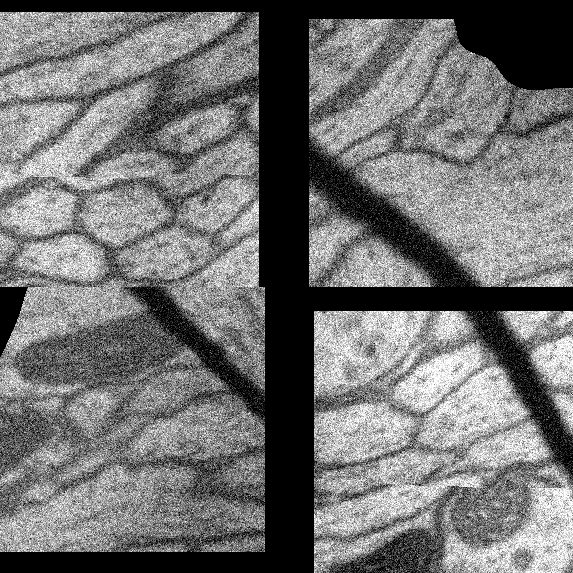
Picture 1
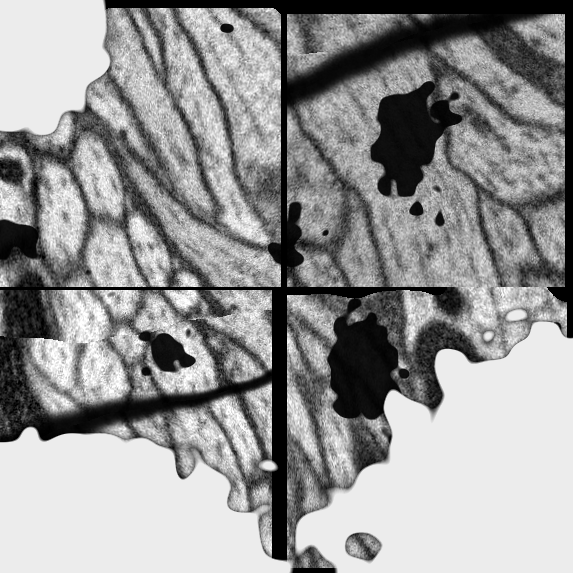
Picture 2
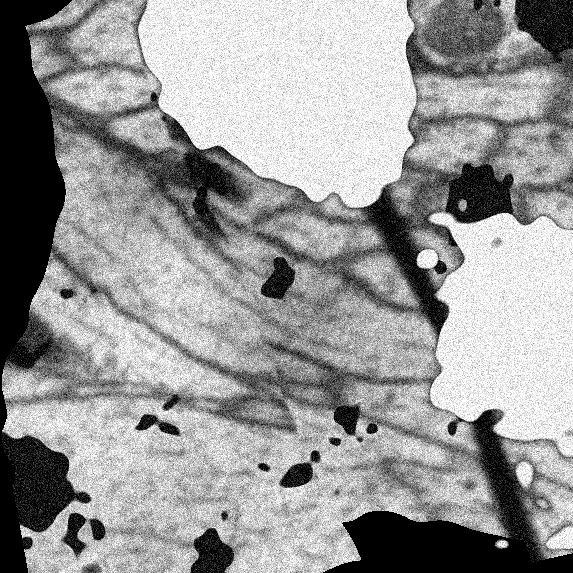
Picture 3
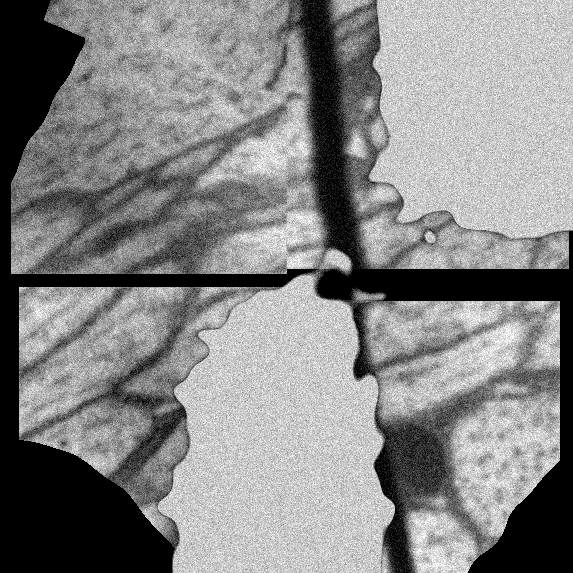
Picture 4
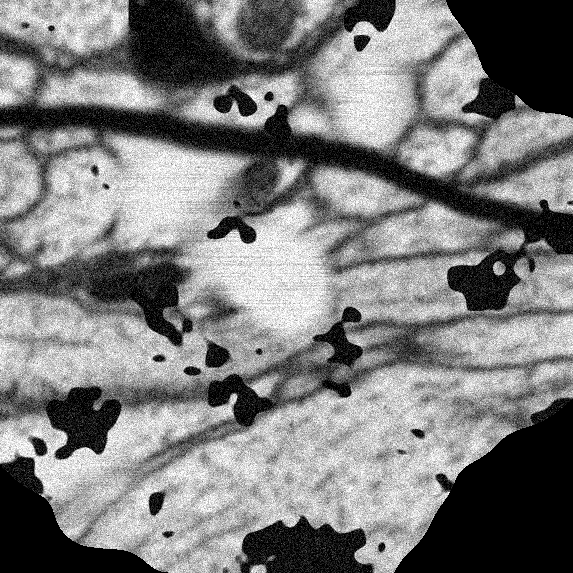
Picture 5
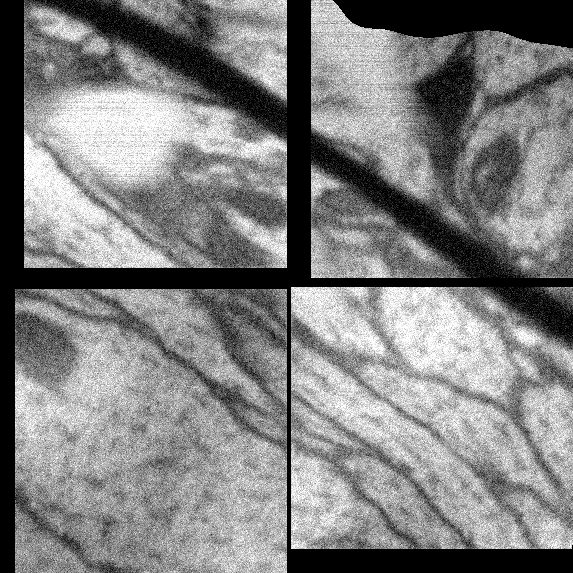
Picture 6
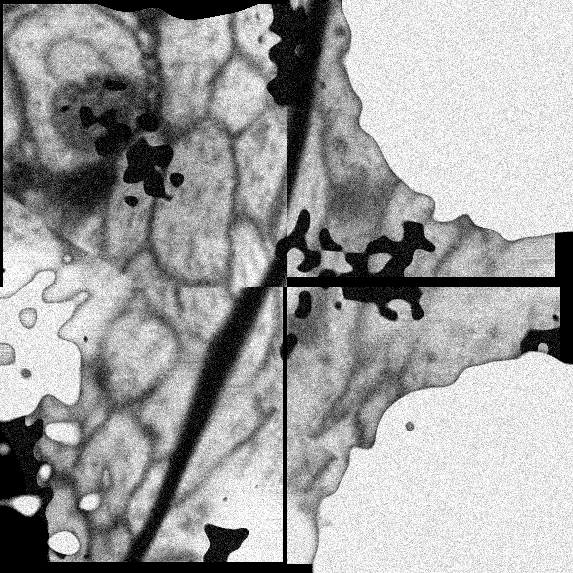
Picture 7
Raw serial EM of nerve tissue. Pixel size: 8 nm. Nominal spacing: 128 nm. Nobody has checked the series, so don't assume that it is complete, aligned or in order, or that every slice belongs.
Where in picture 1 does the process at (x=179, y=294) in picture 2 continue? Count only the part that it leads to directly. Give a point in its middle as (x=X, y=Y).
(x=196, y=130)

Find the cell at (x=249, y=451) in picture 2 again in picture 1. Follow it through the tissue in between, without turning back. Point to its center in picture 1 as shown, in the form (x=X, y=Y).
(x=425, y=387)

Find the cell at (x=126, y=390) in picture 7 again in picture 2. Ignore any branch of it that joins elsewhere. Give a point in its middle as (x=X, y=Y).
(x=106, y=383)

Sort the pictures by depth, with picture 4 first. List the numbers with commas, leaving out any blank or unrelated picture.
4, 6, 5, 3, 7, 1, 2

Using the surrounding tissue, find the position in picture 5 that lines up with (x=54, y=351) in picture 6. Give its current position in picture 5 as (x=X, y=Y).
(x=157, y=530)

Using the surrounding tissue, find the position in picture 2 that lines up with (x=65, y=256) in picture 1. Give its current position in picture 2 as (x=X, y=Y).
(x=45, y=170)

